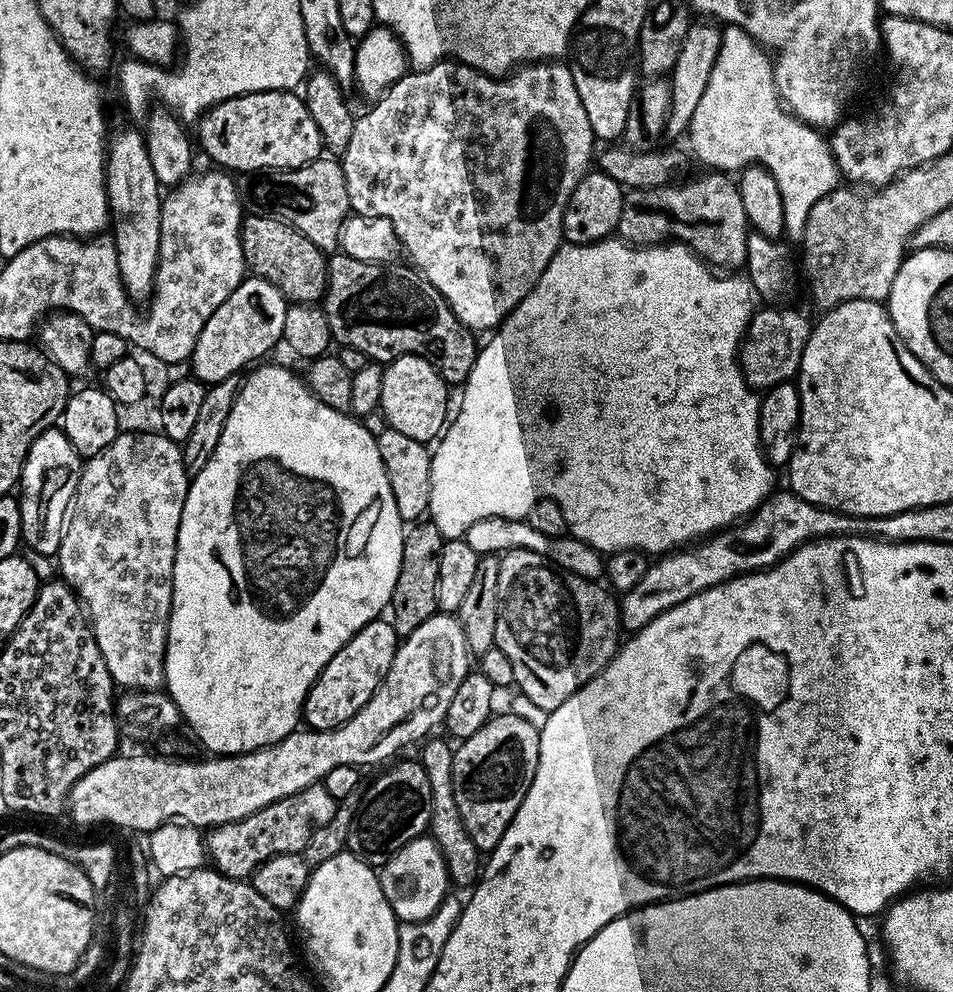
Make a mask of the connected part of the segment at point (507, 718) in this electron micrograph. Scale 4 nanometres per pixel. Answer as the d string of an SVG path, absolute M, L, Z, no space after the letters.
M512 712L506 713L505 716L493 715L477 732L470 734L470 738L459 741L458 747L454 751L454 766L452 767L452 773L454 774L454 802L458 802L458 814L462 814L462 822L470 834L470 842L474 842L474 846L481 854L491 854L498 846L498 842L502 842L502 834L506 834L506 830L510 826L518 806L522 806L522 798L526 798L526 794L530 790L530 782L534 782L534 774L538 770L539 757L540 728L537 725L532 725L526 717L515 716Z

